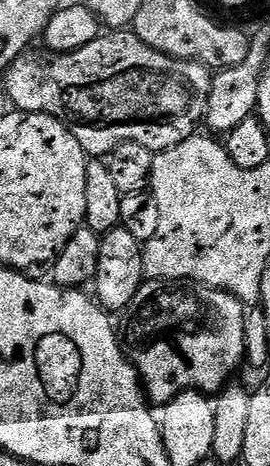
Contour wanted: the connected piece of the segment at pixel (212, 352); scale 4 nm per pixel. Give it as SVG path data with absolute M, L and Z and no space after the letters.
M149 279L137 293L137 301L145 304L137 313L129 334L124 334L129 362L137 369L146 398L154 406L163 407L180 393L192 389L206 395L216 395L234 380L233 372L240 367L245 355L245 319L247 306L235 295L201 285L197 281L158 281Z

